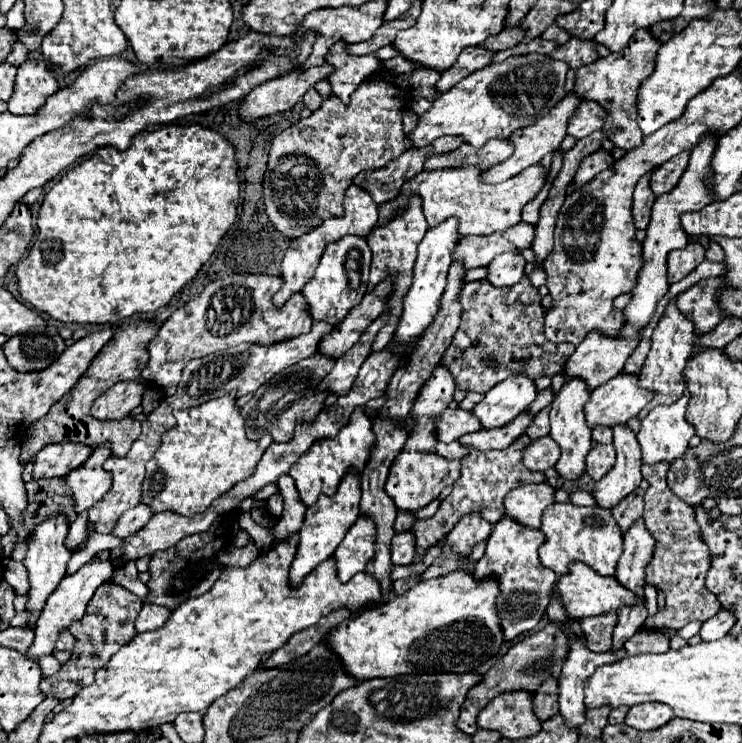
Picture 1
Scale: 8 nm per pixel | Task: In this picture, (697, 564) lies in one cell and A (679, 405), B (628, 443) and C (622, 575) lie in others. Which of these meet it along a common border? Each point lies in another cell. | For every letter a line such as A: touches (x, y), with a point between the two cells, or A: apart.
A: touches (656, 463)
B: touches (641, 471)
C: touches (654, 548)

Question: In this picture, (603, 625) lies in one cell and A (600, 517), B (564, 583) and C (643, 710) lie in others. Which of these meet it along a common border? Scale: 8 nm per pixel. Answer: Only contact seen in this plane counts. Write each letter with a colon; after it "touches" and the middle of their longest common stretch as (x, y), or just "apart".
A: apart
B: touches (599, 615)
C: apart

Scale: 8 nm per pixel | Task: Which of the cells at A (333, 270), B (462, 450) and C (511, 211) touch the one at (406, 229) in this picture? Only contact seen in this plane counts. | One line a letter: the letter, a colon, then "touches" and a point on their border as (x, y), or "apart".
A: touches (370, 262)
B: apart
C: touches (406, 206)

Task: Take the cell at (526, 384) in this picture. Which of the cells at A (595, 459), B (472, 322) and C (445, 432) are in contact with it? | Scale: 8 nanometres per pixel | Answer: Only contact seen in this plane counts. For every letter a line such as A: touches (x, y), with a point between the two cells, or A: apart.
A: apart
B: touches (507, 377)
C: touches (478, 418)

